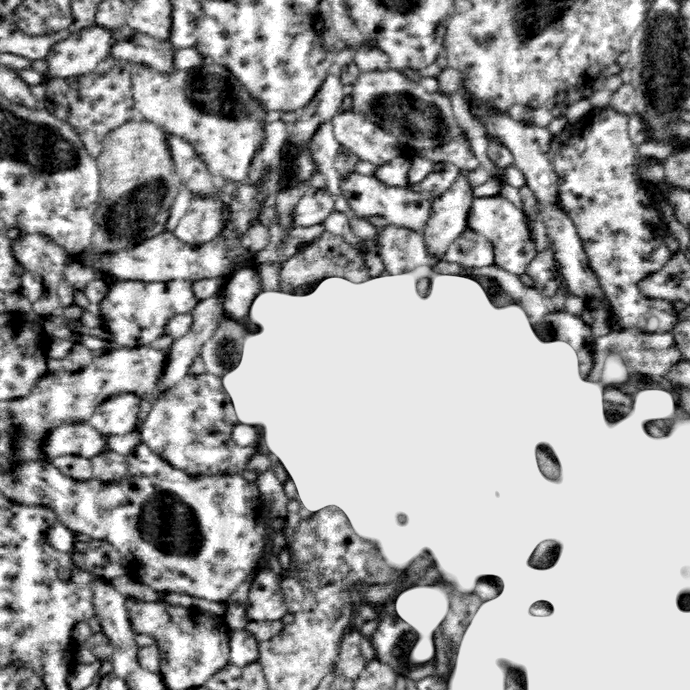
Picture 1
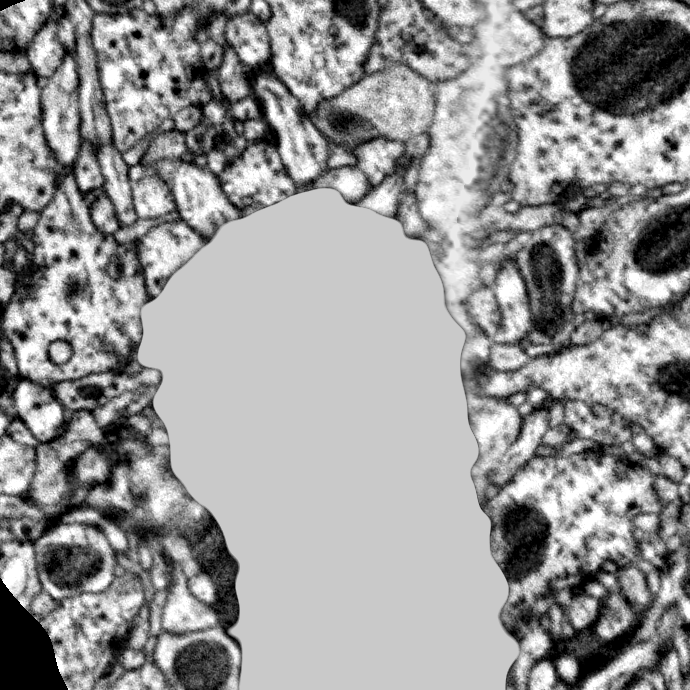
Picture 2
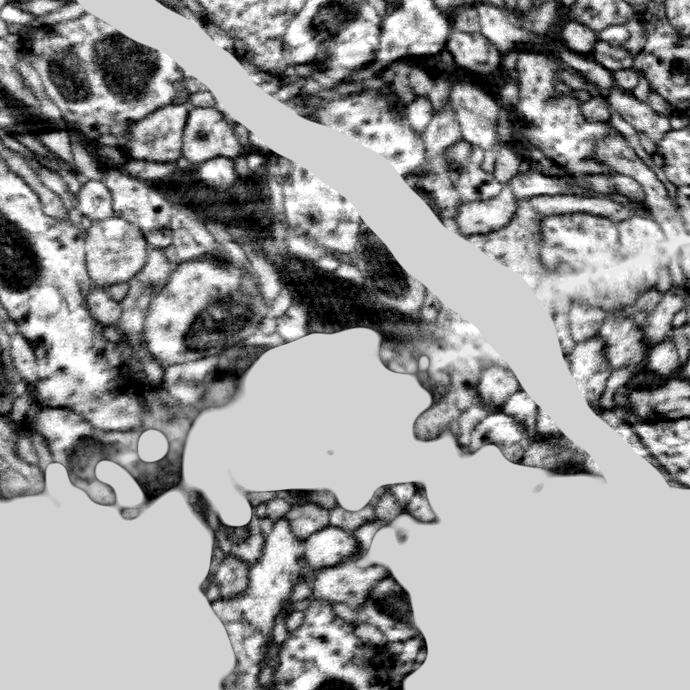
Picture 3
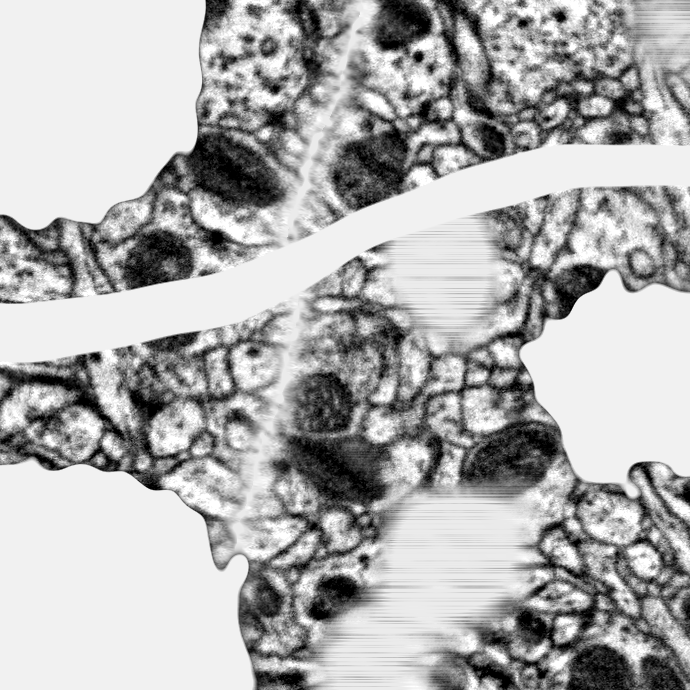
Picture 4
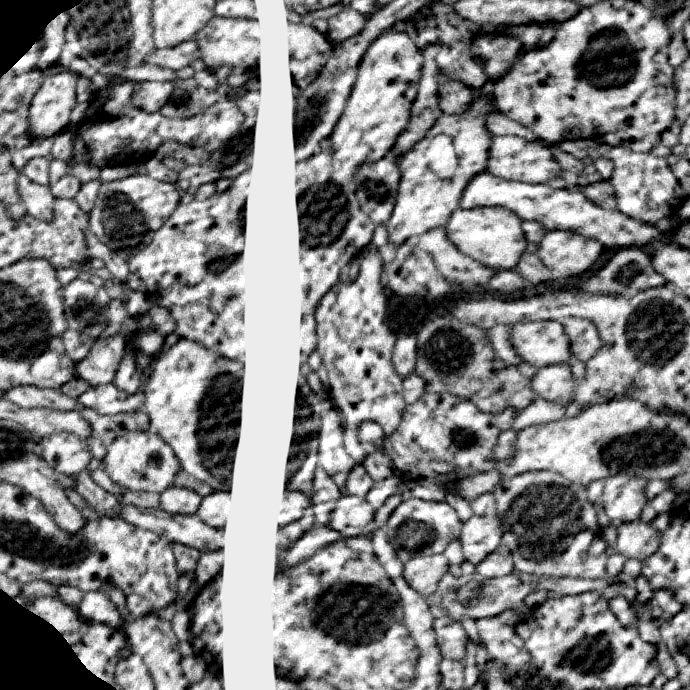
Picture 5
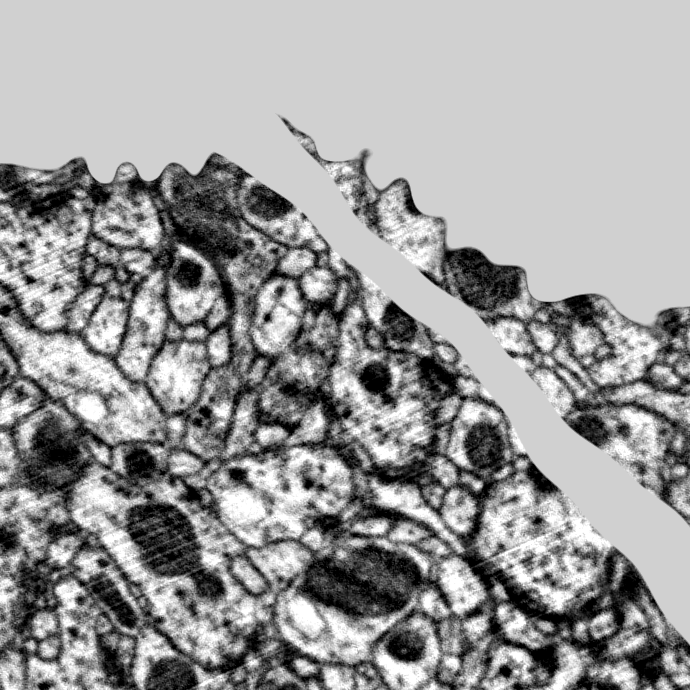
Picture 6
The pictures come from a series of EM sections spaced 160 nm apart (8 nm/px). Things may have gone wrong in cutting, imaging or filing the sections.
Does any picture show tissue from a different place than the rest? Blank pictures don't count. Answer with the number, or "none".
none

